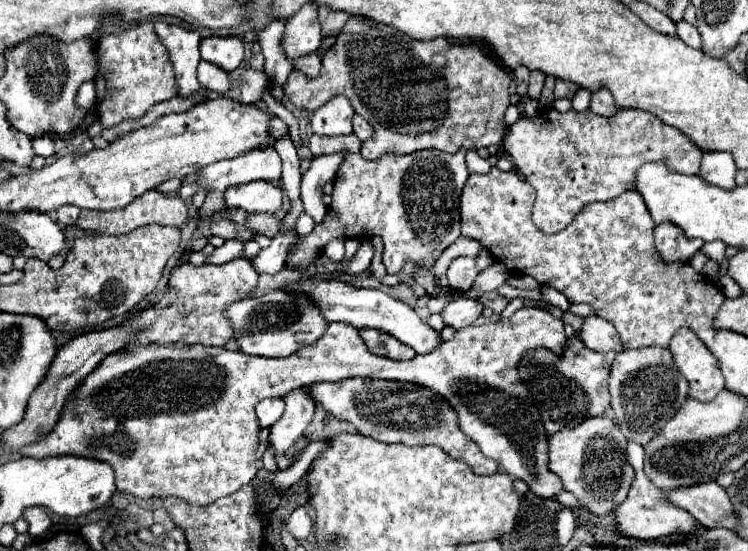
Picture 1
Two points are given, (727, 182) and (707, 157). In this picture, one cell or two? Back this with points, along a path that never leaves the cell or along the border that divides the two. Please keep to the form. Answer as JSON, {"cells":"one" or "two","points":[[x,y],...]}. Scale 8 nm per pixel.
{"cells":"one","points":[[723,169]]}

